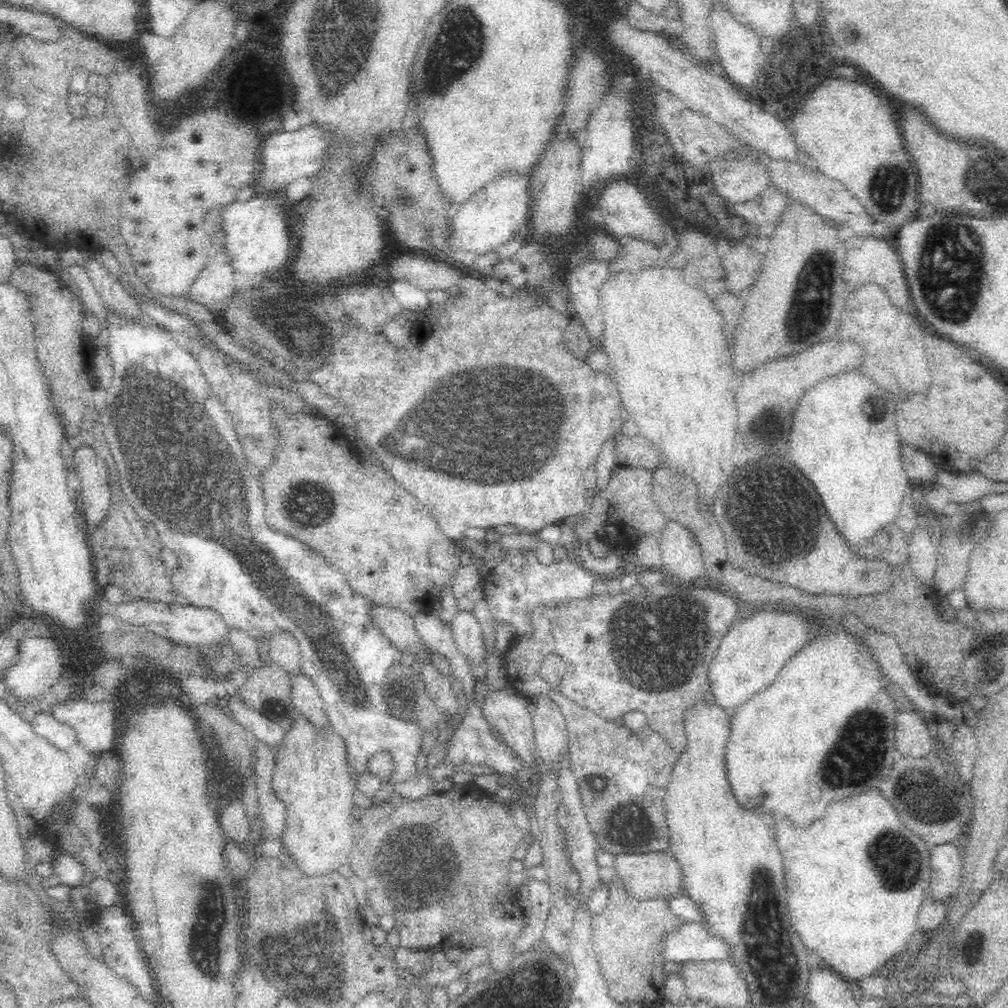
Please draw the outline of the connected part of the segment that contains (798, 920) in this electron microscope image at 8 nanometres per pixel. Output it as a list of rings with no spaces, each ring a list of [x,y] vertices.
[[[868,790],[840,802],[830,802],[824,816],[812,822],[808,828],[794,830],[794,822],[786,818],[776,826],[776,840],[784,856],[786,896],[794,930],[804,946],[816,950],[824,965],[834,970],[842,980],[855,986],[861,980],[871,978],[882,965],[901,957],[920,936],[917,922],[919,910],[932,895],[928,890],[932,888],[928,858],[931,847],[900,822],[892,804],[878,790]]]

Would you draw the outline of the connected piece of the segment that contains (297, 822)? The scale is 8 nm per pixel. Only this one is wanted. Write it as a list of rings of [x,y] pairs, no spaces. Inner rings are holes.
[[[298,714],[284,730],[278,752],[273,786],[288,810],[288,830],[282,845],[291,852],[295,866],[310,876],[336,871],[347,862],[352,849],[351,814],[359,801],[349,767],[347,740],[334,726],[314,724]]]

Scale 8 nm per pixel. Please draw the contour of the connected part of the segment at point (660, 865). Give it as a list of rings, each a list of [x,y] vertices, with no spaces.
[[[644,852],[642,854],[615,855],[613,867],[634,894],[636,900],[672,900],[672,892],[682,890],[682,868],[668,852]]]

